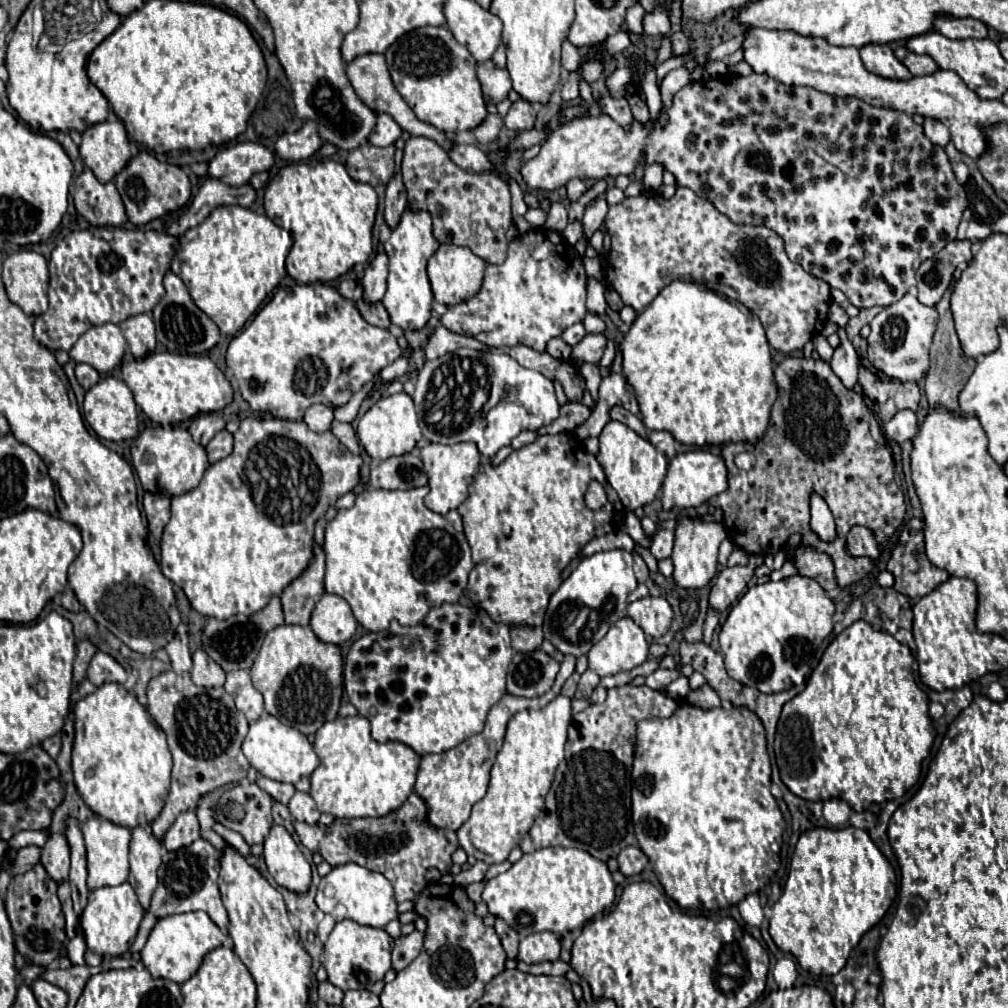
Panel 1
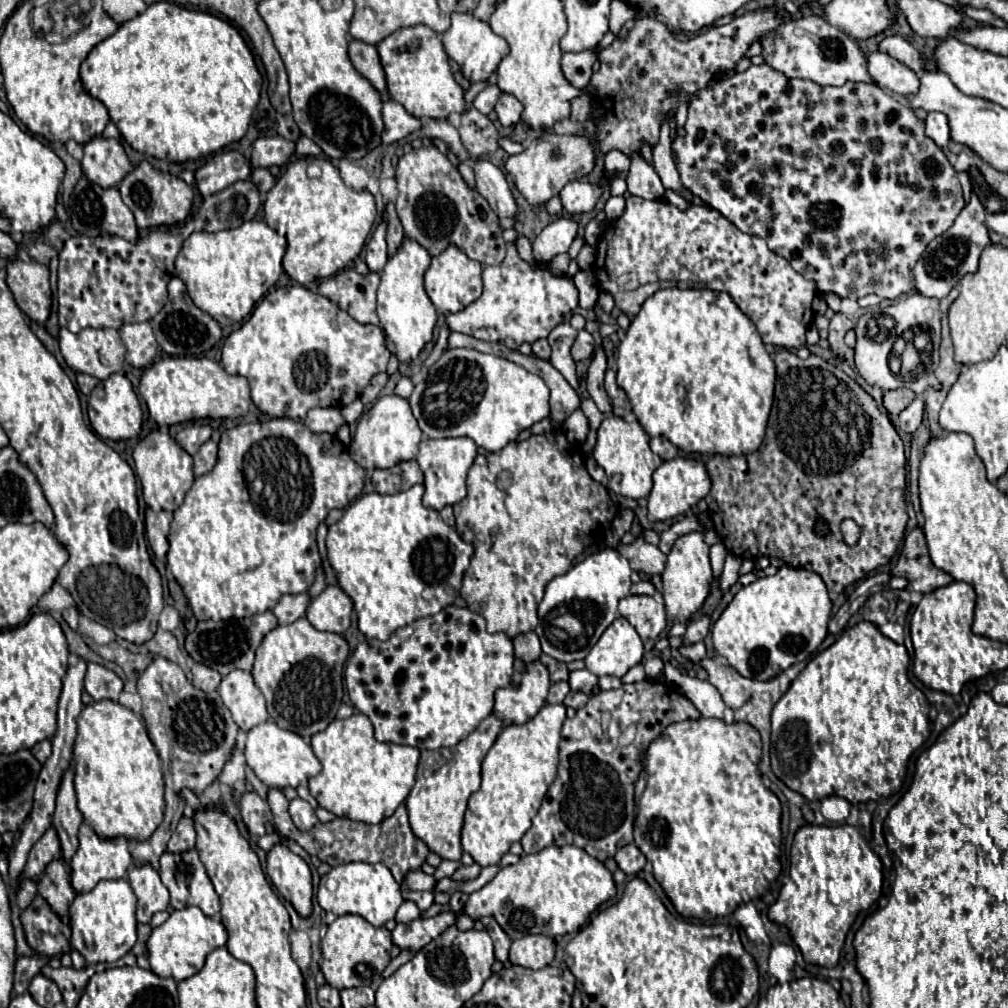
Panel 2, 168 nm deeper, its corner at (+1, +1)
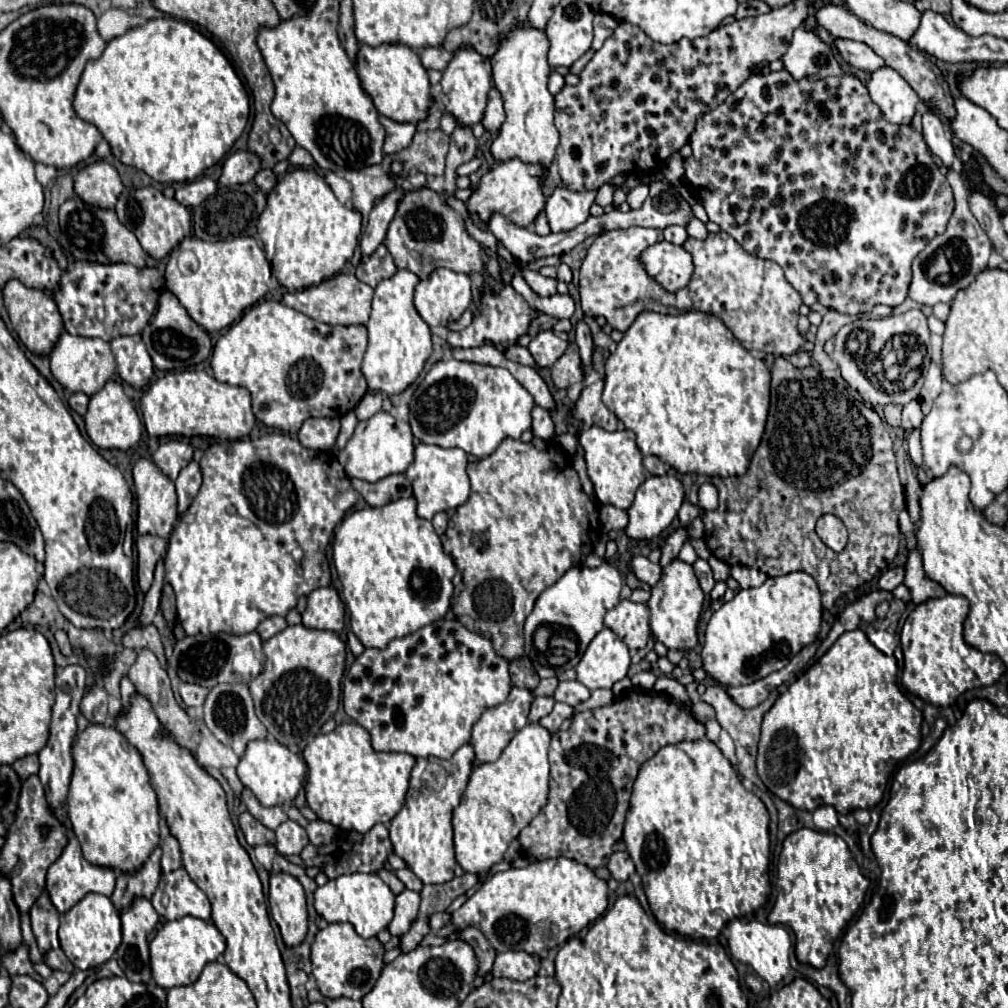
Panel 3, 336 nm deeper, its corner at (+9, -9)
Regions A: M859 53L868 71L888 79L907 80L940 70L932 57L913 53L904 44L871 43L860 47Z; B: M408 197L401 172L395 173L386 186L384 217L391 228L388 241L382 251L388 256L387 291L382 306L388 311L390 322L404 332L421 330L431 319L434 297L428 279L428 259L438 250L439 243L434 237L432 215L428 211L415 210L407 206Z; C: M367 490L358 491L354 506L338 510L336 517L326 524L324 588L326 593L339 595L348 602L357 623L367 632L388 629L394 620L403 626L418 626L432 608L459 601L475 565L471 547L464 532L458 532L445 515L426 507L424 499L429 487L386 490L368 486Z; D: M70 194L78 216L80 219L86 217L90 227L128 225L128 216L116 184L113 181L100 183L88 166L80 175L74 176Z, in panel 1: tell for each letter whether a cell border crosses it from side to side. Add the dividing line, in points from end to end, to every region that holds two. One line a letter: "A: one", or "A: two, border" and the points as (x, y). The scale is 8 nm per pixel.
A: two, border (894, 46), (892, 48), (893, 54), (913, 75)
B: two, border (407, 206), (403, 209), (399, 219), (392, 228)
C: one
D: one

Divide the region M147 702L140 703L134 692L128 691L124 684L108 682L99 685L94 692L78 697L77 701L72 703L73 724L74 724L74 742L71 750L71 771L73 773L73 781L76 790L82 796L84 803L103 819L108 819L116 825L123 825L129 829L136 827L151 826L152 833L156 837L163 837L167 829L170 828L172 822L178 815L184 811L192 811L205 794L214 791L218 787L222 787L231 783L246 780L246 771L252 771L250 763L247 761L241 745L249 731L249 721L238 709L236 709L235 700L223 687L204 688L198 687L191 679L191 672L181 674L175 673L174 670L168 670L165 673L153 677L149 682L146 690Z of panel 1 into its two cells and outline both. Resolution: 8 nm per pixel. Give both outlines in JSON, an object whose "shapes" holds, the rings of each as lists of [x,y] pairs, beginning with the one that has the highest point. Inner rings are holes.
{"shapes":[[[[168,670],[153,677],[148,684],[146,696],[145,706],[148,713],[164,731],[173,758],[171,784],[164,806],[156,820],[151,823],[152,833],[162,838],[178,815],[184,811],[194,810],[202,796],[218,787],[248,779],[246,771],[250,772],[252,768],[241,745],[249,731],[249,721],[236,709],[235,700],[223,687],[198,687],[192,681],[190,671],[178,674],[174,670]]],[[[108,682],[94,692],[78,697],[72,703],[74,742],[71,750],[71,771],[76,790],[84,803],[103,819],[129,829],[151,826],[164,806],[171,784],[173,758],[164,731],[153,721],[145,704],[124,684]]]]}

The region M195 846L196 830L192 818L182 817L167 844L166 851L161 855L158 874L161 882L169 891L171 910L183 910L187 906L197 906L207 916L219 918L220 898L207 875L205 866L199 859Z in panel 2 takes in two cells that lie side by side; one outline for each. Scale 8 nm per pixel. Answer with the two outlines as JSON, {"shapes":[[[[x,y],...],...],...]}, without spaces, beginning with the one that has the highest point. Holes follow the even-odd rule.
{"shapes":[[[[180,818],[175,833],[172,834],[166,851],[171,854],[179,854],[195,849],[196,830],[193,826],[192,818]]],[[[196,849],[179,854],[171,854],[171,852],[165,851],[161,855],[158,874],[161,877],[161,882],[169,891],[171,910],[183,910],[187,906],[197,906],[207,916],[219,918],[220,898],[215,892],[213,883],[207,875]]]]}

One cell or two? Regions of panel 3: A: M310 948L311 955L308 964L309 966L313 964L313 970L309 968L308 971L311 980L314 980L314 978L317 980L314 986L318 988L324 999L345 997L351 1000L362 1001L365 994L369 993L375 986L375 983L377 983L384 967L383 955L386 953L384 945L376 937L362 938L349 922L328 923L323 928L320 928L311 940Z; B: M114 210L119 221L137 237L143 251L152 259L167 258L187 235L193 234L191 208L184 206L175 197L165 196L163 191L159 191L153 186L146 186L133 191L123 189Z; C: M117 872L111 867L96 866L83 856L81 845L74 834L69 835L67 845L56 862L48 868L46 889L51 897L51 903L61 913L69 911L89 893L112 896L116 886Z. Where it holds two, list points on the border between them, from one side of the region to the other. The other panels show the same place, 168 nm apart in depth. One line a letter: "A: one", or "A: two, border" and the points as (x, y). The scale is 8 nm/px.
A: one
B: one
C: one

